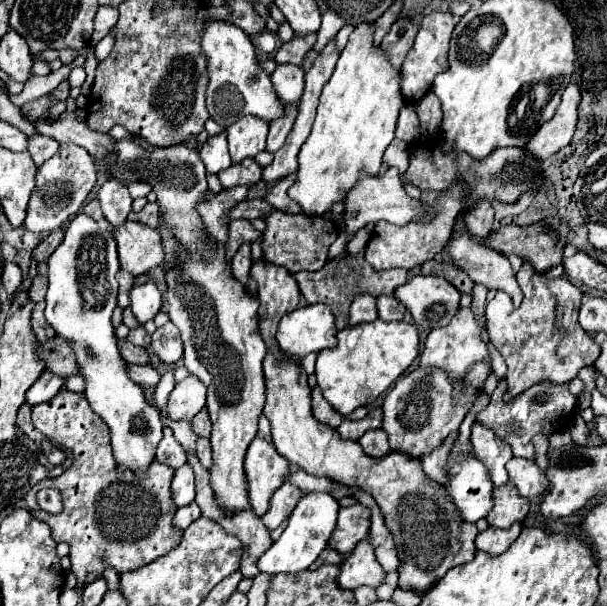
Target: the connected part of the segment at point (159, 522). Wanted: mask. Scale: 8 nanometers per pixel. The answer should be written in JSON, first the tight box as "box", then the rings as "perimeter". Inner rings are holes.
{"box":[25,387,183,587],"perimeter":[[[63,387],[51,401],[33,405],[33,425],[55,447],[65,449],[73,455],[73,465],[67,471],[63,471],[59,477],[47,477],[47,479],[39,481],[35,487],[31,487],[31,491],[27,491],[25,501],[27,501],[31,515],[35,515],[35,519],[49,525],[51,535],[57,543],[67,541],[71,545],[69,559],[71,559],[71,571],[77,577],[77,587],[83,587],[83,585],[99,579],[107,567],[115,569],[117,573],[127,573],[127,571],[145,567],[149,563],[153,563],[155,559],[167,555],[169,551],[173,551],[179,545],[179,539],[183,535],[171,527],[171,519],[175,517],[175,511],[177,511],[175,503],[171,499],[171,489],[169,489],[175,471],[171,467],[167,467],[165,463],[159,463],[157,459],[153,459],[143,481],[135,481],[135,475],[131,475],[131,471],[123,471],[123,475],[119,475],[115,471],[115,457],[113,457],[111,443],[109,443],[107,425],[103,423],[103,419],[97,413],[93,413],[93,409],[89,407],[83,393],[73,393]],[[41,487],[57,487],[61,491],[63,505],[65,505],[63,513],[49,515],[43,509],[39,509],[35,495]]]}

